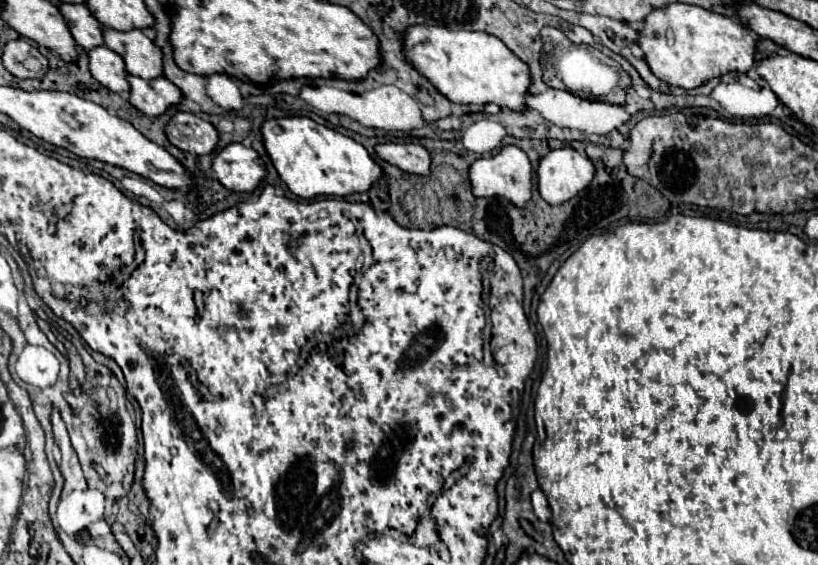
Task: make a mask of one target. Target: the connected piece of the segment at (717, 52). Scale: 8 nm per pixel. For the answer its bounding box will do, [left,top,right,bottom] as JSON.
[637,4,757,88]

